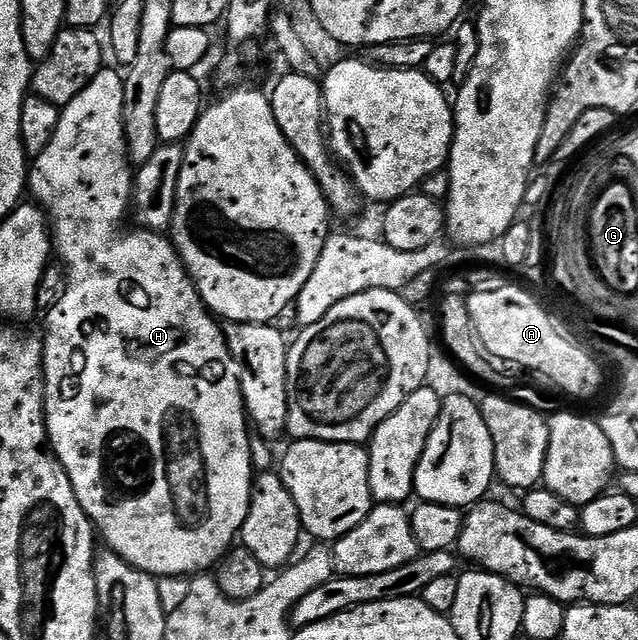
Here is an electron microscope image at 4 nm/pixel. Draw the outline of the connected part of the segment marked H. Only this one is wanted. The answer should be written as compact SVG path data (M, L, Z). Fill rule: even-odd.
M101 67L100 73L94 77L86 86L86 90L82 90L82 94L78 94L78 98L74 98L69 104L63 105L60 113L60 121L54 130L54 136L50 138L50 142L46 146L46 150L42 150L42 154L38 154L31 161L30 171L28 173L27 191L30 193L31 199L44 209L44 214L48 218L48 227L52 233L52 247L54 249L55 259L62 265L63 271L66 273L64 281L64 292L58 298L58 302L52 308L47 309L46 316L48 321L44 324L44 332L42 331L42 343L44 346L44 426L48 431L48 442L50 451L56 460L66 470L66 474L70 478L70 486L74 490L74 494L78 498L78 502L82 506L82 510L87 514L88 519L92 521L95 531L98 533L99 539L106 543L107 551L117 552L130 566L134 566L138 570L142 570L146 574L157 578L163 576L184 576L183 578L191 578L197 574L207 573L209 570L215 569L220 561L228 555L230 549L237 543L240 527L246 522L246 514L250 510L250 498L252 497L252 481L254 479L254 469L250 462L250 450L253 441L248 440L248 432L250 436L250 424L246 419L244 411L244 399L240 393L240 377L238 375L238 366L232 361L232 356L228 353L228 344L224 340L223 327L214 319L211 312L204 306L204 301L200 299L196 286L188 276L184 263L180 261L179 254L176 253L176 245L172 243L167 235L150 232L147 230L135 230L136 232L124 232L124 216L129 215L132 197L134 195L134 168L128 159L128 147L124 141L124 78L123 75L115 67Z

